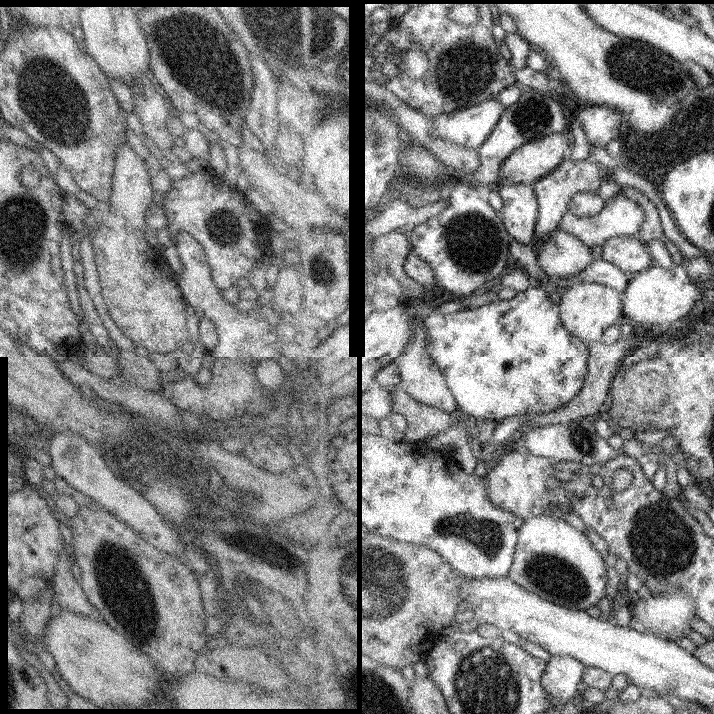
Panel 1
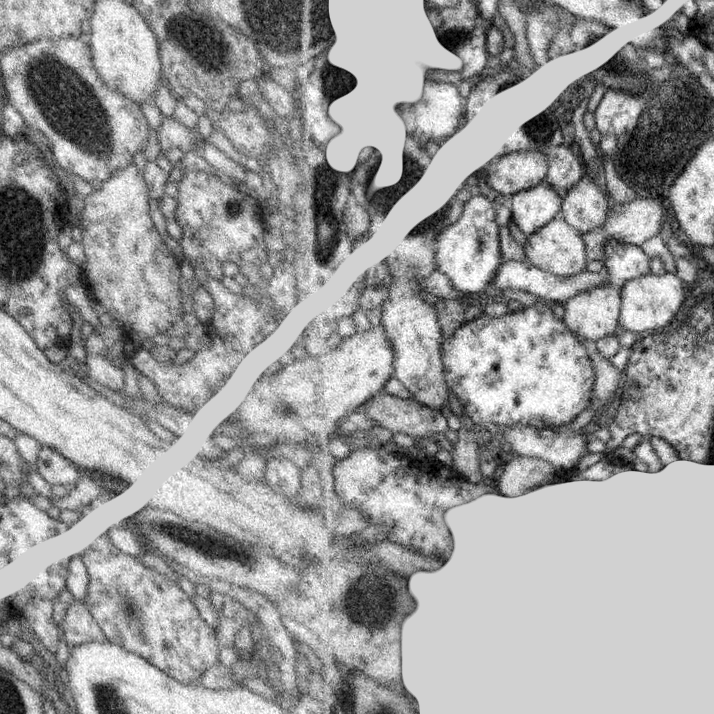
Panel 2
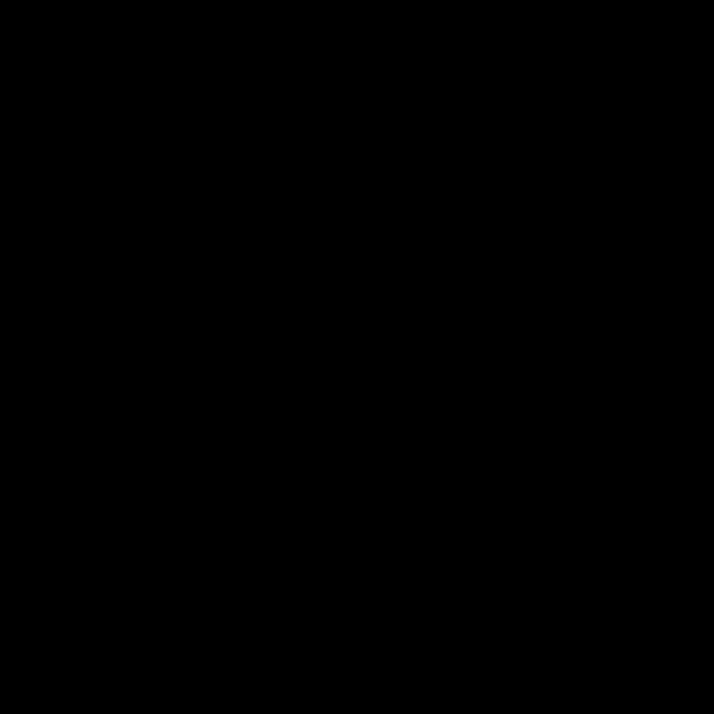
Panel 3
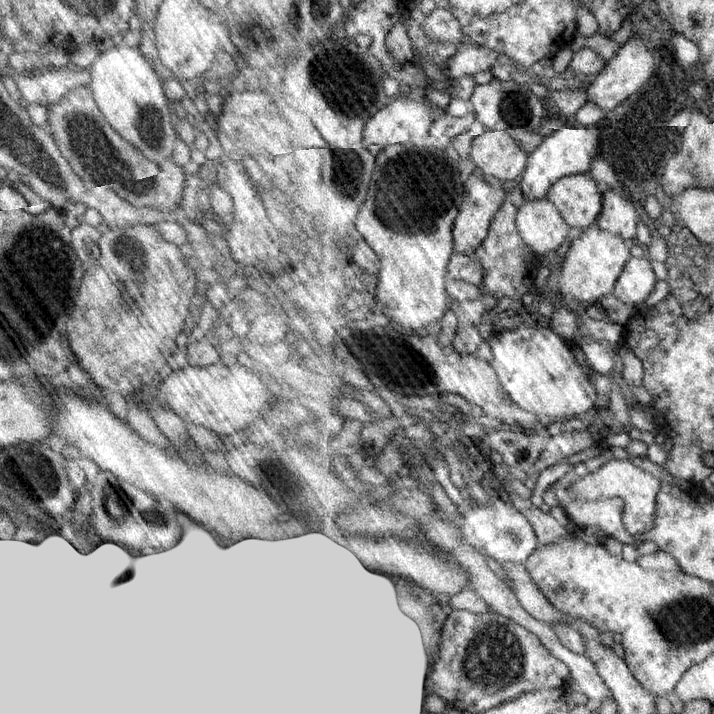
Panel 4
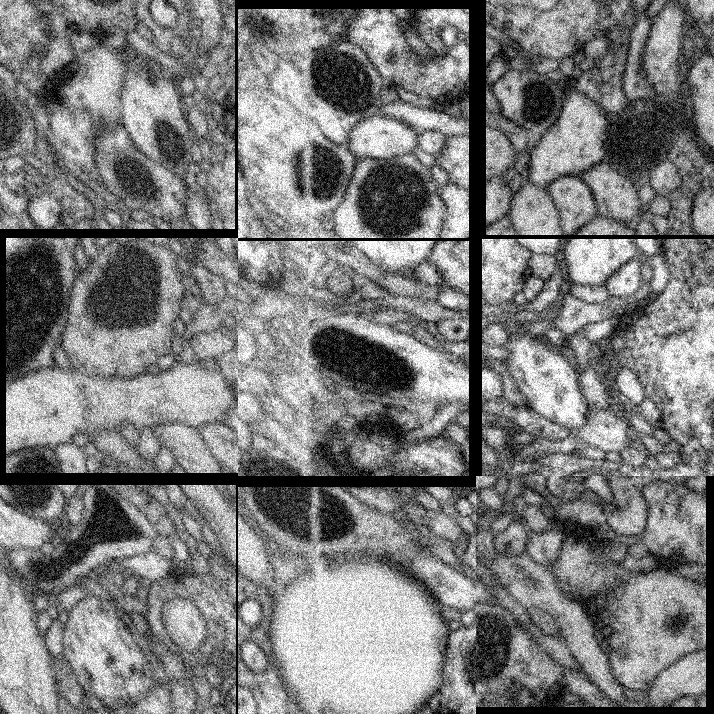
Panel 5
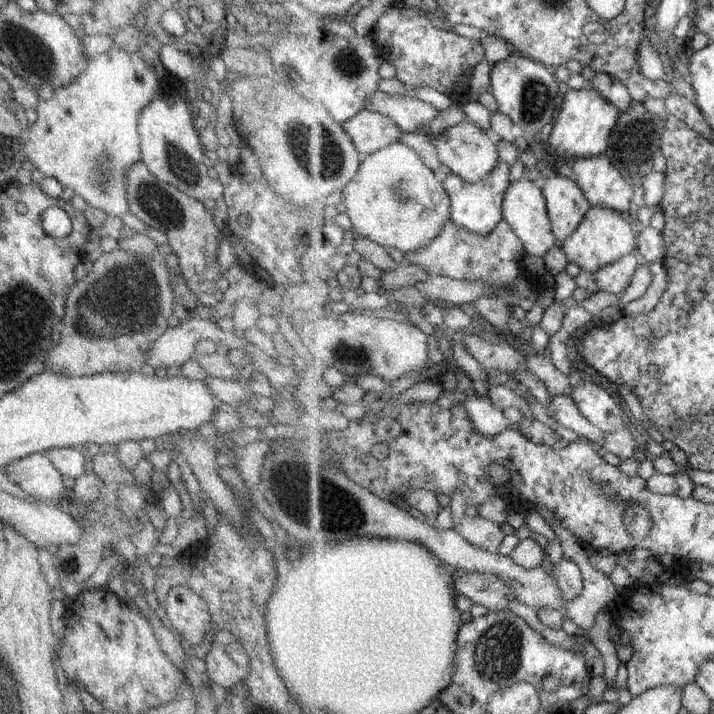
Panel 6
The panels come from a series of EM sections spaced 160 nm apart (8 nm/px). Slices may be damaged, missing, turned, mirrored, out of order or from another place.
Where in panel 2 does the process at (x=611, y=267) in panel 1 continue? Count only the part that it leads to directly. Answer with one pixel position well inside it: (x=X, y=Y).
(x=523, y=276)

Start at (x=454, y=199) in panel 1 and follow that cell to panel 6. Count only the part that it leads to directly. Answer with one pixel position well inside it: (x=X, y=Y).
(x=478, y=206)

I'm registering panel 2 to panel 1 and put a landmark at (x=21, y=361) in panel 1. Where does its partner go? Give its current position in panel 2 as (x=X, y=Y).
(x=5, y=357)

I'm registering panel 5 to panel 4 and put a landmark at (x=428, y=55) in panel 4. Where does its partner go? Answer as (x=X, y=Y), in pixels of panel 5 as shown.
(x=431, y=61)

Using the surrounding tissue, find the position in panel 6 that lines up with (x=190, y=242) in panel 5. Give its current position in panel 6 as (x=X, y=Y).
(x=185, y=246)

